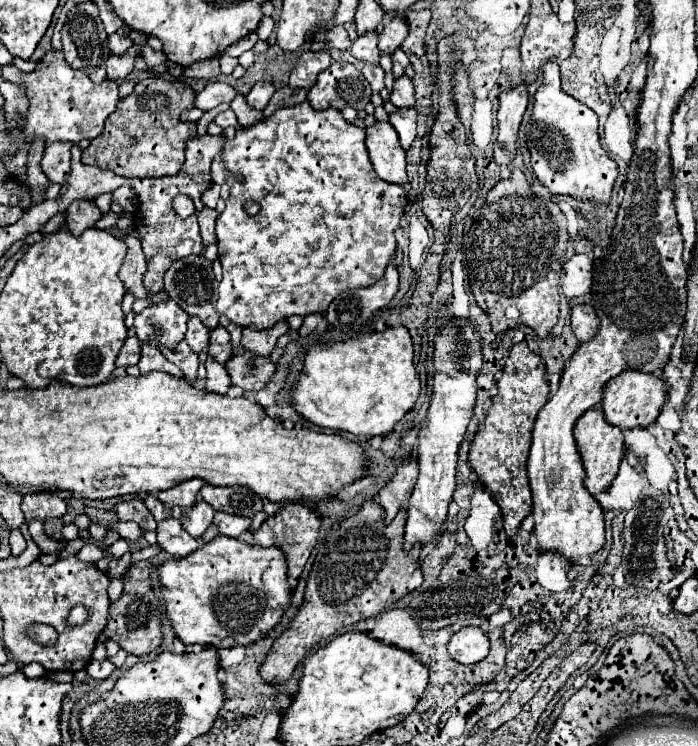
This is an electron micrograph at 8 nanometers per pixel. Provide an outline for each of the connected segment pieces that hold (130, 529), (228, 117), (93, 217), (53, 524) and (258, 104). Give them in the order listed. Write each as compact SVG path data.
M115 522L115 524L111 524L111 528L117 530L121 534L121 538L125 538L125 540L137 540L143 534L135 522Z
M229 108L229 110L225 110L225 112L221 112L221 114L217 114L217 118L215 118L215 124L219 124L221 128L229 128L229 126L237 126L237 116L235 116L235 112Z
M75 200L69 210L65 212L67 220L65 226L73 236L81 236L87 228L91 228L103 214L95 206L95 202L89 200Z
M53 518L53 520L47 520L47 522L45 522L45 532L47 532L51 538L59 540L59 538L61 538L61 530L63 530L63 520L61 520L61 518Z
M259 82L251 88L251 92L247 94L247 104L255 110L263 110L267 106L267 102L271 100L271 96L275 94L275 86L269 82Z

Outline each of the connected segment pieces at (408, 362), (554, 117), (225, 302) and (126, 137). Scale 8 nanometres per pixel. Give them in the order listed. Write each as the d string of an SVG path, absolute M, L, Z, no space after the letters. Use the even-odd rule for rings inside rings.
M405 326L331 346L309 348L301 378L293 386L295 410L319 428L345 430L355 436L387 436L393 426L413 408L421 382L413 366L413 340Z
M547 62L543 66L543 86L535 94L535 106L533 106L533 118L527 126L527 146L531 150L531 166L535 176L543 186L547 186L553 194L569 194L581 200L595 200L599 204L607 204L611 198L611 188L617 178L617 164L605 154L605 150L599 144L597 134L597 114L575 100L573 96L565 94L561 90L561 72L555 62Z
M307 102L297 104L297 106L289 106L289 108L279 108L273 116L263 118L261 122L257 122L249 128L237 130L235 138L225 142L223 162L225 162L227 170L231 172L231 176L227 178L227 184L231 186L231 196L225 200L227 208L217 218L219 262L223 266L223 280L219 284L219 298L217 298L217 314L227 316L233 324L237 324L241 328L253 326L257 330L265 330L265 328L271 328L277 322L283 322L295 314L299 314L299 316L323 314L329 308L329 304L335 300L335 296L339 296L341 292L347 292L353 288L367 288L367 286L375 284L383 276L387 264L395 258L395 248L397 248L395 230L399 228L399 220L405 212L405 206L409 204L407 194L405 194L403 186L389 184L373 172L373 166L369 162L369 154L365 148L365 130L357 128L355 124L345 122L339 110L327 108L327 110L317 112ZM247 200L261 204L261 210L255 216L245 212Z
M145 78L135 84L135 90L121 98L117 104L117 110L105 120L105 132L97 136L89 148L83 150L83 164L99 166L103 170L111 170L119 176L129 176L129 178L147 178L147 176L171 176L181 170L181 164L185 160L185 144L187 140L195 138L197 134L197 122L183 122L181 112L195 108L195 90L187 86L181 80L167 82L163 78Z

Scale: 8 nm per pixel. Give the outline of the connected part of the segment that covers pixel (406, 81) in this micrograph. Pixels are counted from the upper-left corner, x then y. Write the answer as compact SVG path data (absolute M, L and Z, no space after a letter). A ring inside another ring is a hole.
M401 76L395 80L393 92L391 92L391 102L397 108L413 108L415 106L415 86L413 86L411 78Z

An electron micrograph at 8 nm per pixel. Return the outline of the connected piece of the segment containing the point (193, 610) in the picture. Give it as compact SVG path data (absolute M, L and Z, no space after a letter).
M217 536L197 552L165 562L159 566L159 578L167 614L187 646L213 644L219 648L227 638L233 638L233 644L251 644L281 624L291 604L285 552L277 546L251 546L229 536Z

